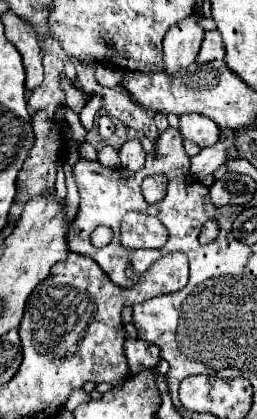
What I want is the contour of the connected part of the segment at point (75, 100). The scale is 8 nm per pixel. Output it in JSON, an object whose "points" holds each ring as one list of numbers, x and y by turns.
{"points":[[64,79,64,91,66,91,66,105,70,109,74,109,74,113,79,114,80,109,86,105,88,95,86,93,80,93,68,79]]}

